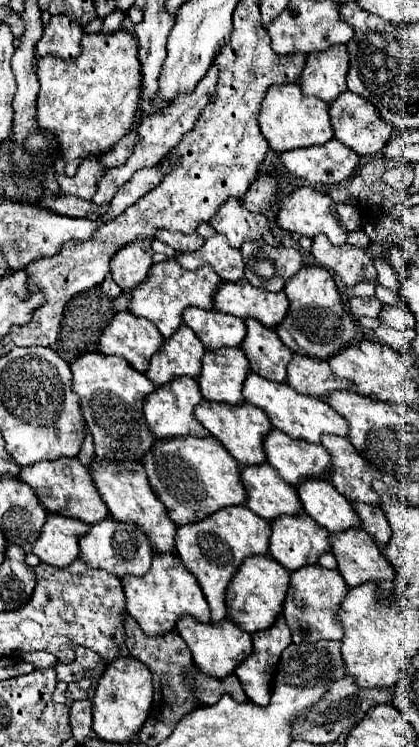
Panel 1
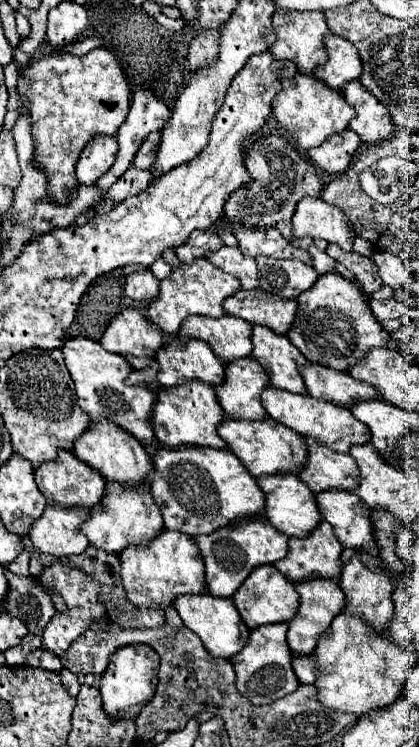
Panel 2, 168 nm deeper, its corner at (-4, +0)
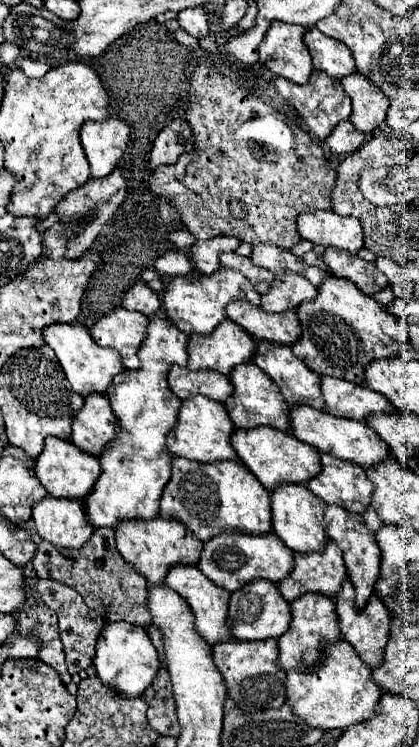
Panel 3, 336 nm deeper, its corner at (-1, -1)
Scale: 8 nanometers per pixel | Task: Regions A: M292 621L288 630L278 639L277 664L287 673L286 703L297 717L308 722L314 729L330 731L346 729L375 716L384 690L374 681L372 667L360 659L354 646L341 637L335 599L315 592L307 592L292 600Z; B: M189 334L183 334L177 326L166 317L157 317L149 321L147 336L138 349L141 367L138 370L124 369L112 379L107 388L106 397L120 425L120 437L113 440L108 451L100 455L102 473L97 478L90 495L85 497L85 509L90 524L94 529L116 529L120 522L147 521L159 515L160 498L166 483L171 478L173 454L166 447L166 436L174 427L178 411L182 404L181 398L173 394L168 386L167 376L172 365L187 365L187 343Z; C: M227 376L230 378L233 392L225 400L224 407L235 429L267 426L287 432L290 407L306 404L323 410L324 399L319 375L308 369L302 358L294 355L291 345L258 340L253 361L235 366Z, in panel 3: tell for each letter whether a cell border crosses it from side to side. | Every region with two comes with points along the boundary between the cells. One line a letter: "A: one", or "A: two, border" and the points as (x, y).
A: two, border (340, 637), (328, 642), (322, 648), (317, 664), (286, 672)
B: one
C: two, border (252, 361), (272, 380), (289, 407)

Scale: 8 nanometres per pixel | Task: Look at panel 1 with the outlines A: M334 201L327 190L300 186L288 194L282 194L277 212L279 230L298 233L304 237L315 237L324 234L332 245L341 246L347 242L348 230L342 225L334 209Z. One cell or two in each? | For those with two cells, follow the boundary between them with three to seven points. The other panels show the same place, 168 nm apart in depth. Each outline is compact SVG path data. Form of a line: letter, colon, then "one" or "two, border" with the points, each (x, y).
A: one

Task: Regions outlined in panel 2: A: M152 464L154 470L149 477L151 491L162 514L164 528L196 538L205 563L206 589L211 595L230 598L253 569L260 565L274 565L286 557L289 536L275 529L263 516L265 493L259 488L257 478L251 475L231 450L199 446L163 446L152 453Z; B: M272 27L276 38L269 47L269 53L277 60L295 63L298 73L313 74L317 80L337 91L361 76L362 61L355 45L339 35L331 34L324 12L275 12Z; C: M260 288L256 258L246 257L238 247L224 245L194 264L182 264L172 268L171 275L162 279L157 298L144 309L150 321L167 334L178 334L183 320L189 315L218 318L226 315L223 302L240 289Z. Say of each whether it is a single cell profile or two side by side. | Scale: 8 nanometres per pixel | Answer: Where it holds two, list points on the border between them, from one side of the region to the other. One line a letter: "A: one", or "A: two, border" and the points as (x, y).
A: two, border (262, 515), (244, 518), (233, 524), (220, 526), (208, 533), (198, 534), (195, 537)
B: two, border (330, 34), (322, 40), (326, 60), (312, 73)
C: two, border (205, 258), (227, 273), (232, 274), (239, 281), (241, 287)

